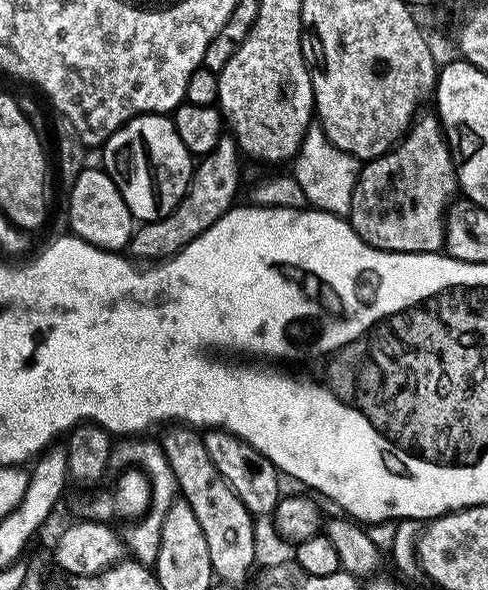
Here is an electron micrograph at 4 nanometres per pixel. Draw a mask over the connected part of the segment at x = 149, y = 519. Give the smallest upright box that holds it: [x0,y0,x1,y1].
[114,440,177,564]

